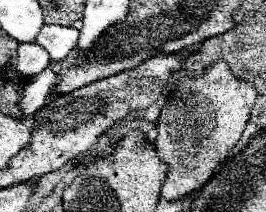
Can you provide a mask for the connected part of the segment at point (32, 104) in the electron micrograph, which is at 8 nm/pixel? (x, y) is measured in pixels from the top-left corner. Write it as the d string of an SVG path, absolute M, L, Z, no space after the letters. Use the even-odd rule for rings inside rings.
M45 68L43 72L35 74L33 78L29 78L29 80L25 82L23 96L21 96L19 102L17 102L17 106L19 106L19 110L23 112L25 118L33 116L39 108L45 106L45 96L47 96L47 94L53 94L55 82L59 82L59 78L57 78L55 72L51 72L49 68Z

